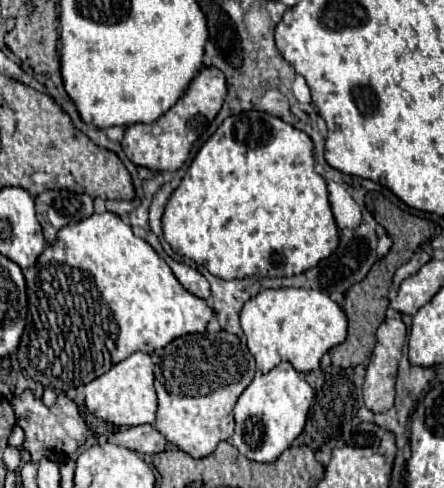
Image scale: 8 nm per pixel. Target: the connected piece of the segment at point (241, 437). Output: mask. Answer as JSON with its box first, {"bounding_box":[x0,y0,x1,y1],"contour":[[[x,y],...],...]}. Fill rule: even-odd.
{"bounding_box":[231,362,313,462],"contour":[[[281,362],[267,374],[257,374],[235,404],[235,434],[231,444],[249,460],[275,462],[305,428],[313,390],[291,364]]]}

